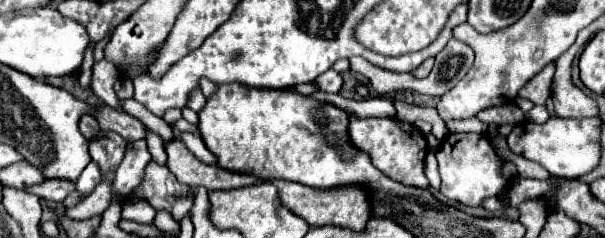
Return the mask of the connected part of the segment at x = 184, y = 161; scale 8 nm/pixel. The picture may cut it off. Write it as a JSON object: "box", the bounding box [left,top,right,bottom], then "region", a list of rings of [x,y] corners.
{"box":[165,137,261,191],"region":[[[175,137],[165,145],[165,151],[169,155],[167,167],[171,173],[177,177],[177,181],[189,185],[189,187],[207,187],[209,191],[213,189],[237,189],[237,187],[247,187],[247,185],[257,185],[261,183],[253,175],[245,173],[235,173],[227,171],[217,165],[207,165],[199,161],[187,147],[185,143]]]}

